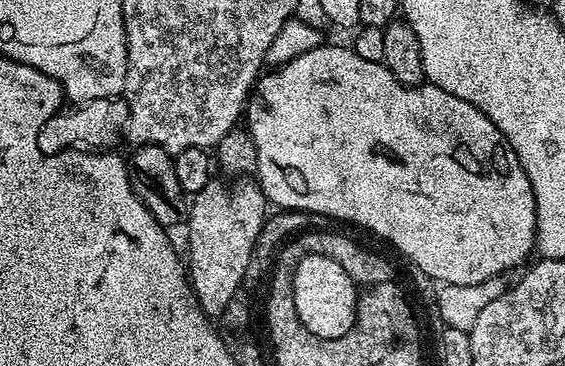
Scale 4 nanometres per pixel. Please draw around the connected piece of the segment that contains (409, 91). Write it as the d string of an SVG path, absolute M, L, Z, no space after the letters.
M323 43L315 50L307 51L296 59L284 63L278 68L263 72L255 81L250 96L246 99L244 110L244 127L256 143L256 159L258 168L256 180L267 202L279 210L323 209L328 215L354 217L365 229L386 233L386 238L394 240L396 247L404 250L402 255L410 260L420 272L442 285L482 283L493 277L501 278L509 269L514 269L529 253L535 252L534 236L536 235L536 199L532 195L532 183L528 183L528 175L524 175L524 167L520 167L520 159L516 159L516 151L504 139L504 135L472 103L464 103L464 99L456 99L456 95L448 95L440 87L423 83L421 85L405 85L388 71L388 67L380 61L360 59L353 48L342 45Z

